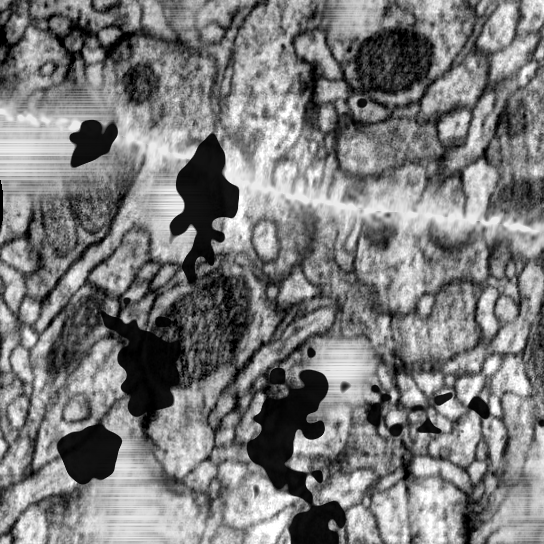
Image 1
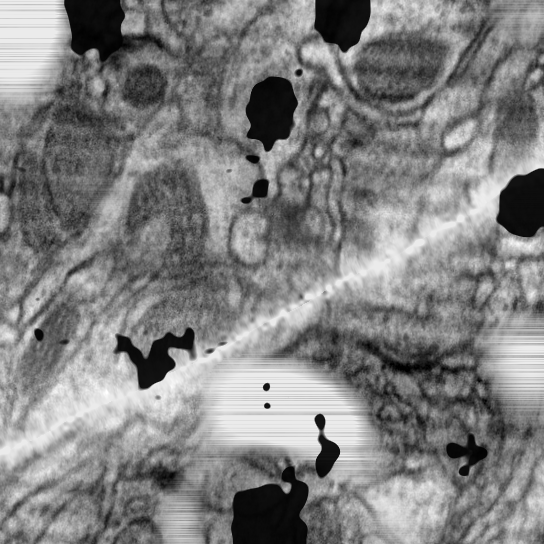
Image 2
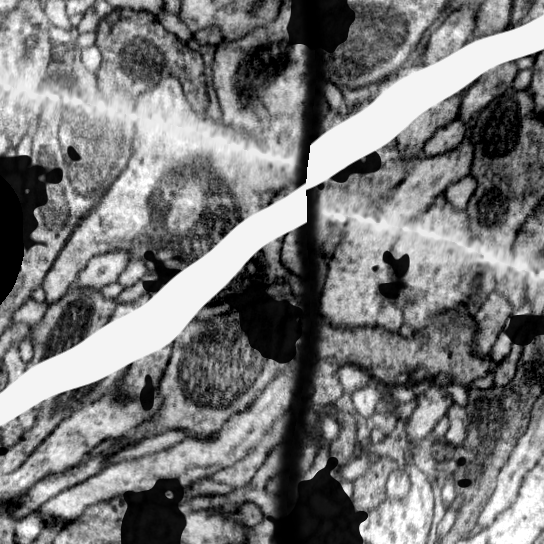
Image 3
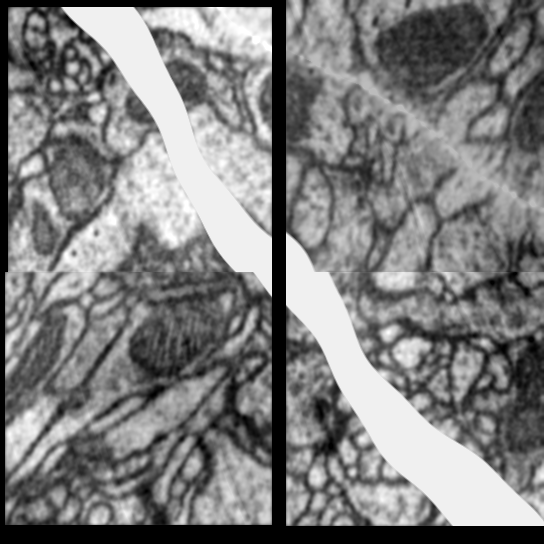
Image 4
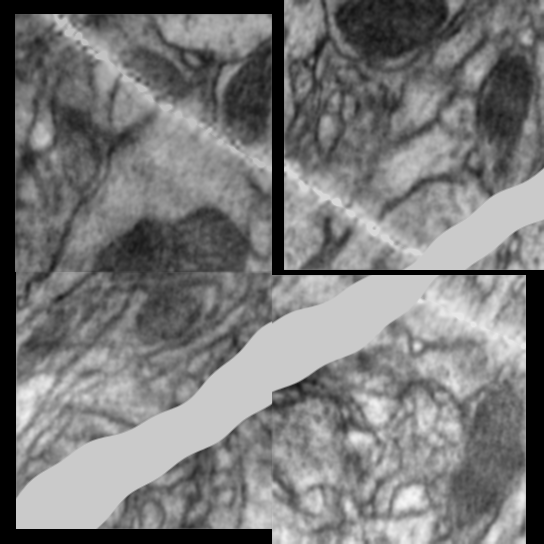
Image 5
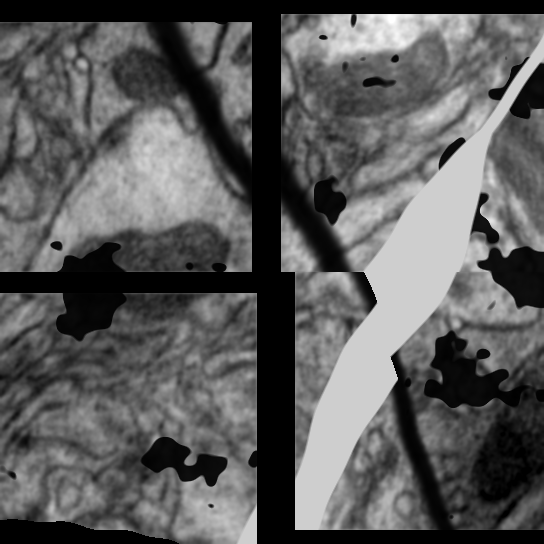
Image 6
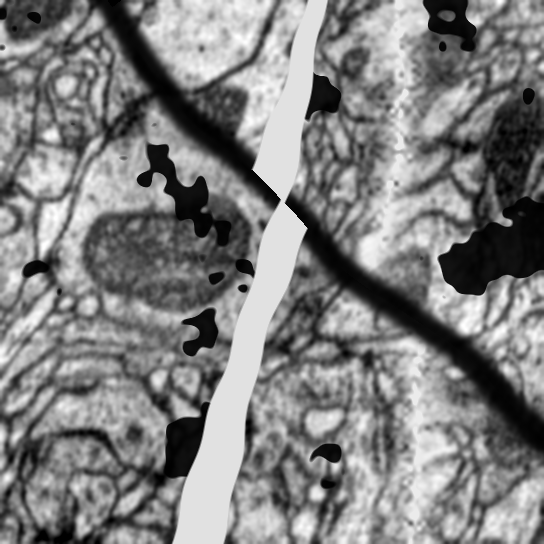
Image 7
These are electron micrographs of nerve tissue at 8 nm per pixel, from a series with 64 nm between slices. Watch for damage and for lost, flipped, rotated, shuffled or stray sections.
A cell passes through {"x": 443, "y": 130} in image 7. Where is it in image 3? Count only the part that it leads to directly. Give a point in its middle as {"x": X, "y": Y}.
{"x": 445, "y": 45}

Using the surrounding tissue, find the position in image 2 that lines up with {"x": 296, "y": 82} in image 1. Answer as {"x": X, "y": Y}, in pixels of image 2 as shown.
{"x": 301, "y": 88}

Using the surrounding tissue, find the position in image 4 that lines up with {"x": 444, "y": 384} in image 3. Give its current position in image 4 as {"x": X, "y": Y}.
{"x": 490, "y": 342}

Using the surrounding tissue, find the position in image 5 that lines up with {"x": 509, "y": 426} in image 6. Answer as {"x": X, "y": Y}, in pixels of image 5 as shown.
{"x": 475, "y": 450}

